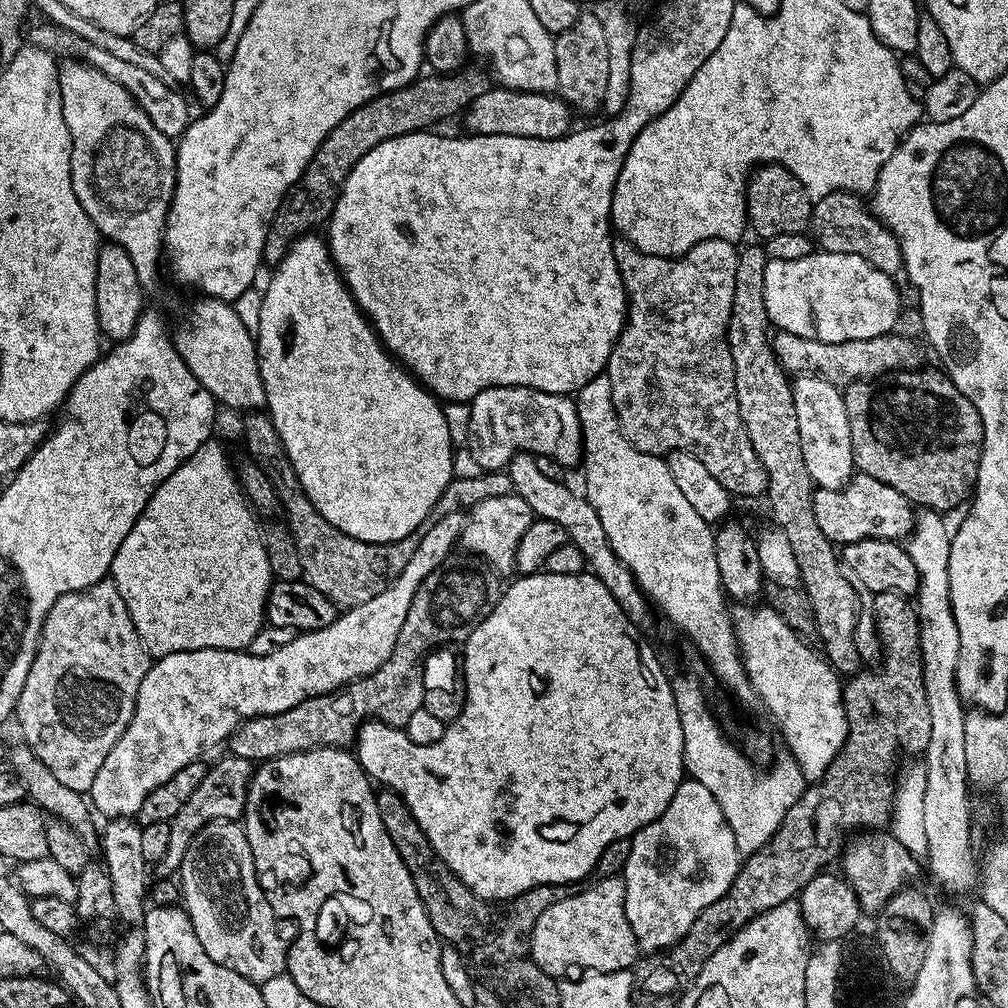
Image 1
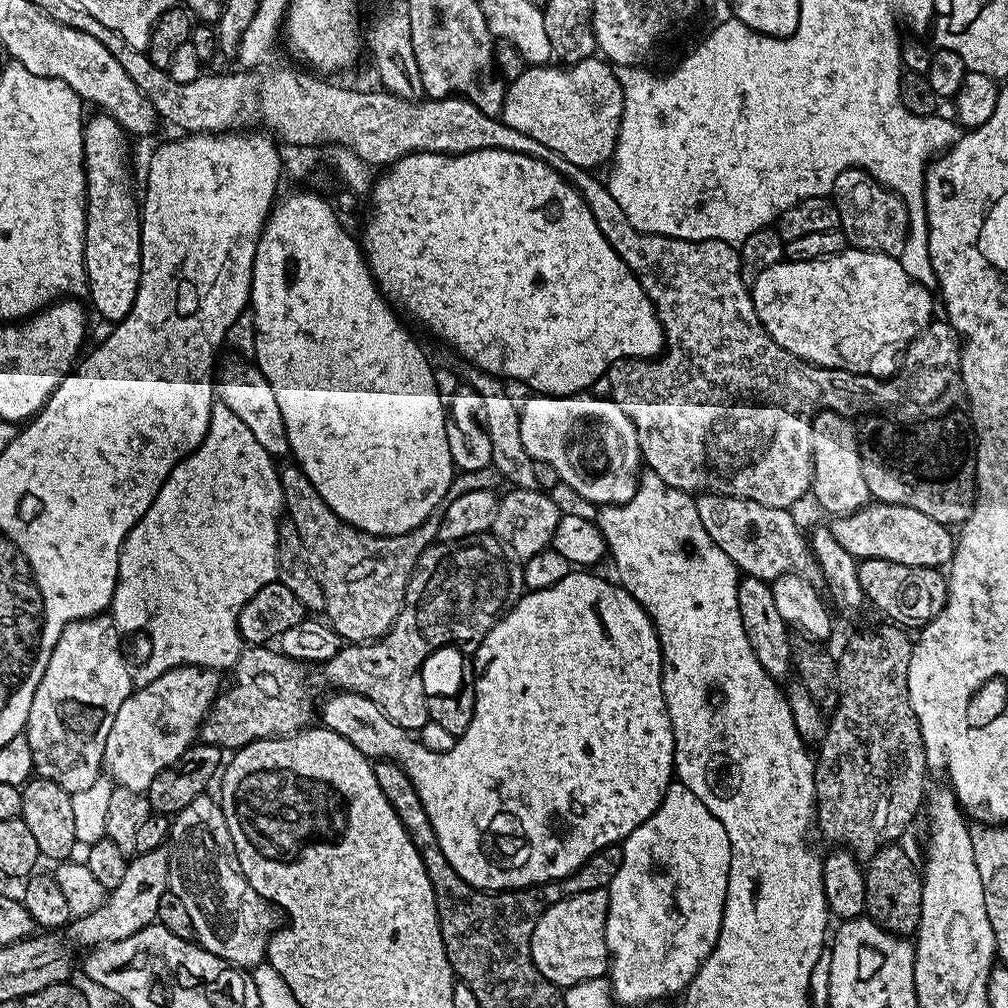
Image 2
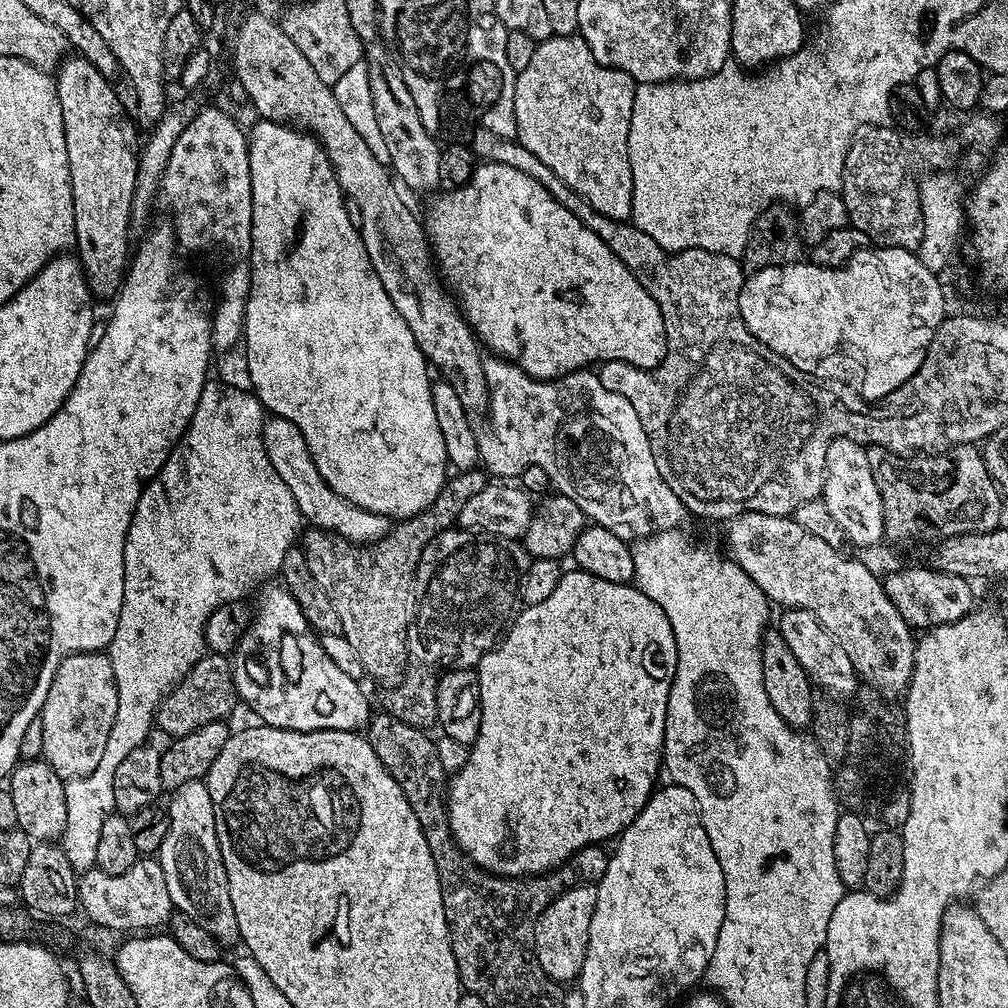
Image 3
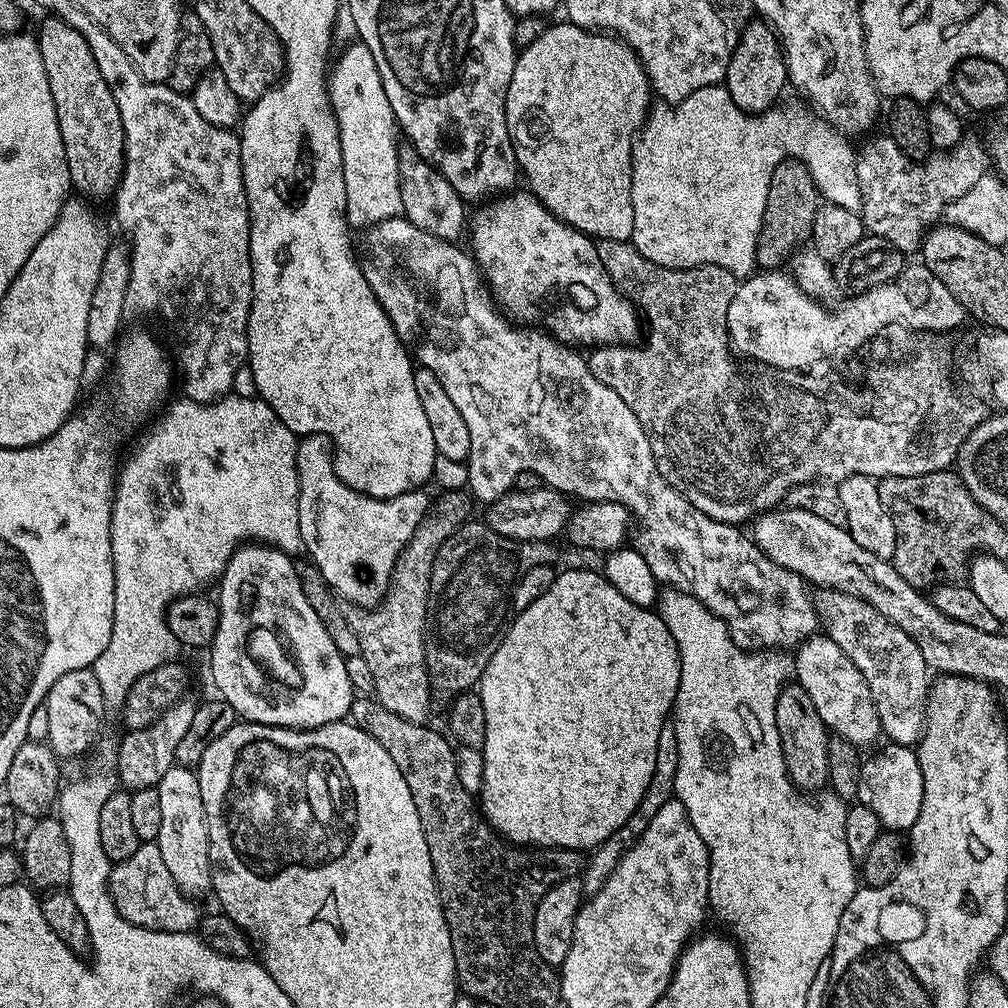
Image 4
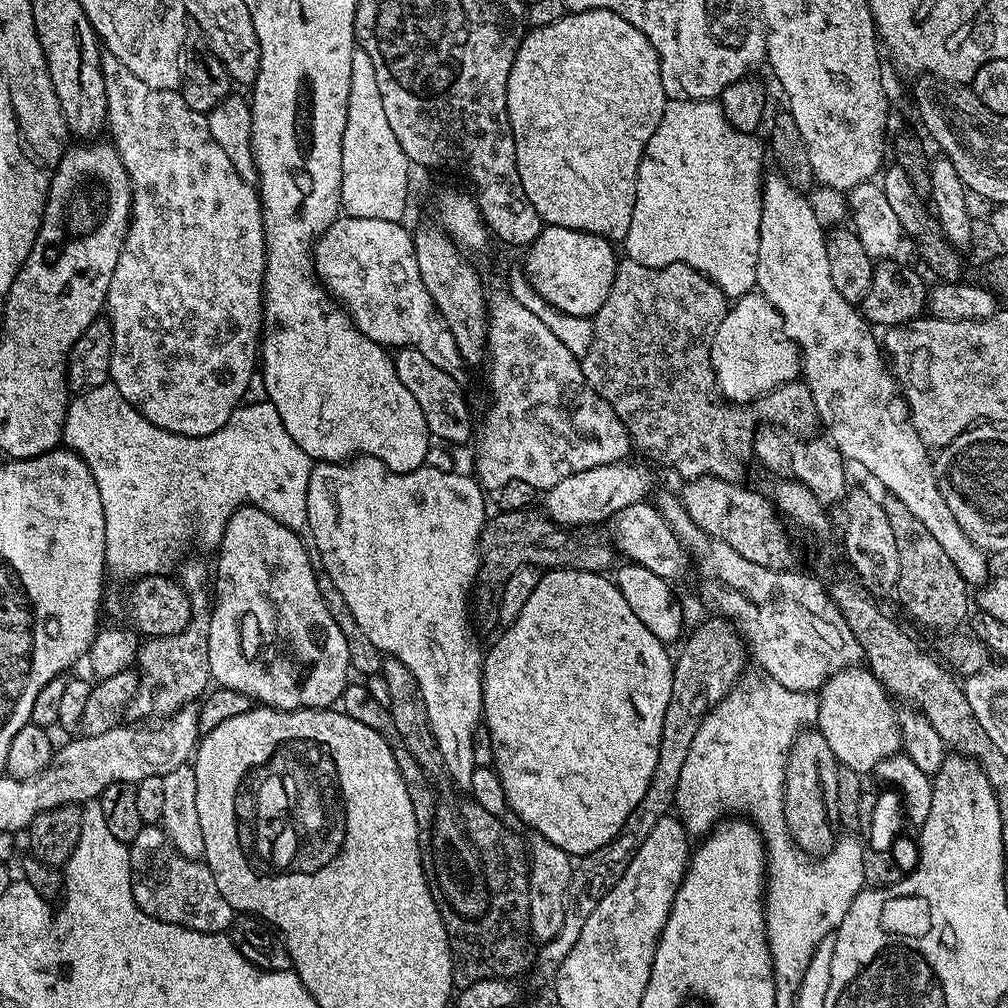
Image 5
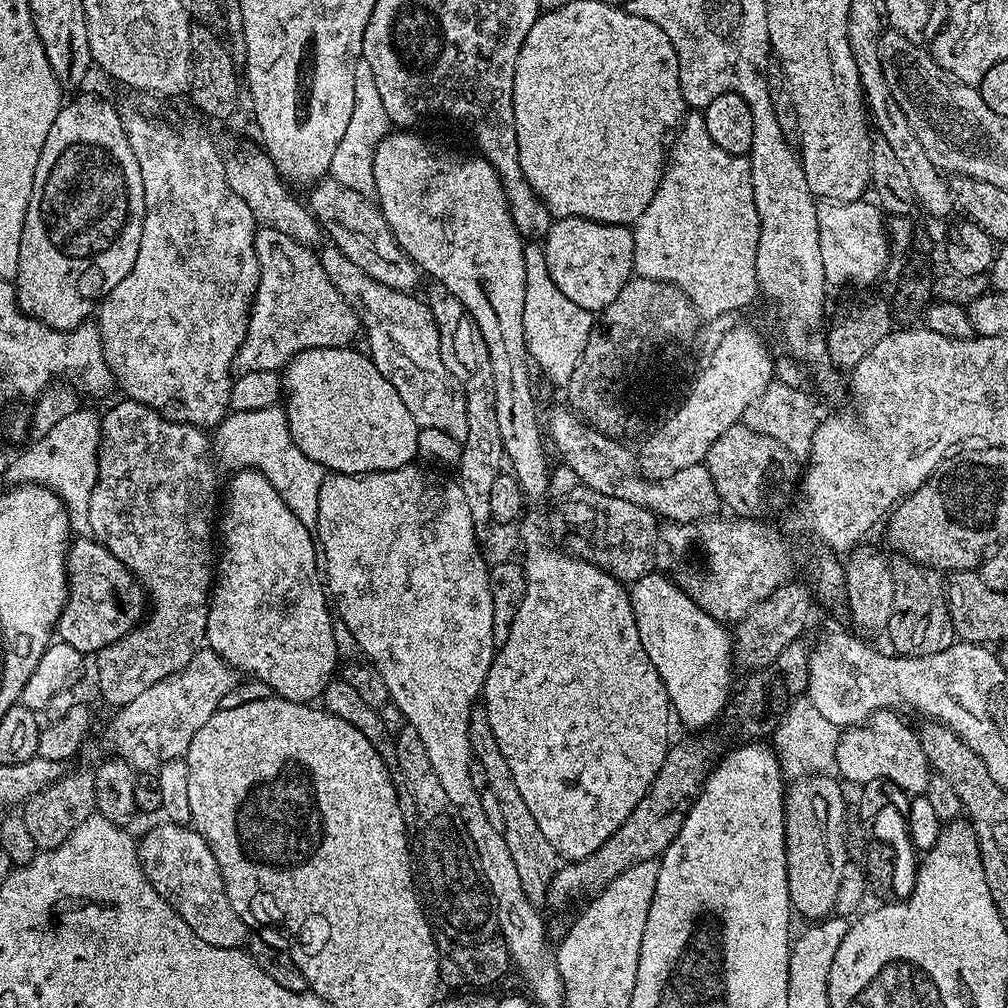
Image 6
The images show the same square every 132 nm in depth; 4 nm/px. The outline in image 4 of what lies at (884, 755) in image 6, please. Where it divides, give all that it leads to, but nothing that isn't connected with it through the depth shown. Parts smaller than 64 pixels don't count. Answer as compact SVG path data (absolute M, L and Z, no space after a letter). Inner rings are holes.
M817 634L803 640L800 647L795 649L794 676L806 694L810 694L829 733L857 746L872 744L876 736L881 735L878 710L874 706L870 686L866 686L866 678L862 678L858 666L842 654L842 646L838 646L838 642L831 640L827 634Z

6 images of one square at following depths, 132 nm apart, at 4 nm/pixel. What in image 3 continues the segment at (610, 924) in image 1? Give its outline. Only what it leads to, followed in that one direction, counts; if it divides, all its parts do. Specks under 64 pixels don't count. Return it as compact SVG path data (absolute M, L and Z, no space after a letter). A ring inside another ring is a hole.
M596 885L578 886L569 892L557 896L545 912L540 915L536 924L536 957L538 966L552 980L565 982L575 981L582 970L586 958L586 946L590 938L590 918L594 918L594 902L598 902Z

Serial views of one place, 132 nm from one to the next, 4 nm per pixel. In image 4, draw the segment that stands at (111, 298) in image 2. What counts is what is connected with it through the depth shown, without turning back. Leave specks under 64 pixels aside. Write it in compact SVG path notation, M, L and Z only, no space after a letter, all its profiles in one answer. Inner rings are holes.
M51 14L43 18L45 20L40 24L38 43L42 62L46 66L46 78L50 82L50 94L54 94L54 110L58 110L58 126L62 130L62 146L66 150L72 187L81 197L93 201L104 200L107 196L109 199L120 185L124 173L124 131L122 117L118 115L118 106L114 103L114 94L110 94L110 86L106 86L102 70L98 70L98 62L94 62L94 54L90 54L86 38L82 38L82 34L78 34L78 30L74 30L74 26L62 18Z

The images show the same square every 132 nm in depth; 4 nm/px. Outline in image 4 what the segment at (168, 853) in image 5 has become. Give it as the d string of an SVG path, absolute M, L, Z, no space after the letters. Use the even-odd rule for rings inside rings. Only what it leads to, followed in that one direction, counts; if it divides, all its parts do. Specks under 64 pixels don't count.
M144 842L130 858L119 861L113 867L108 879L108 890L114 902L126 918L126 922L134 922L134 926L142 926L146 930L159 932L190 932L199 925L202 911L195 899L183 892L174 882L162 850L155 842Z

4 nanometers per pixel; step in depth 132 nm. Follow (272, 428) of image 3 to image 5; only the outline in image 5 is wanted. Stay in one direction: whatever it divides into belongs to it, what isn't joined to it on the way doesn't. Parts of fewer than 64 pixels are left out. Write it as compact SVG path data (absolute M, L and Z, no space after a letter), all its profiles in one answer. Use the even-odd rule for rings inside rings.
M361 455L361 456L360 456L360 457L359 457L359 458L356 458L356 459L353 459L353 460L356 460L356 461L354 461L354 462L353 462L353 464L344 464L344 463L348 463L348 462L336 462L336 463L340 463L340 464L332 464L332 463L333 463L333 462L316 462L316 463L313 463L313 465L312 465L312 473L311 473L311 474L310 474L310 482L309 482L309 483L308 483L308 489L307 489L307 490L306 490L306 514L307 514L307 515L308 515L308 517L309 517L309 518L310 518L310 530L311 530L311 531L312 531L312 539L311 539L311 543L312 543L312 544L313 544L313 545L315 545L315 544L316 544L316 552L317 552L317 553L316 553L316 552L315 552L315 555L316 555L316 556L317 556L317 557L318 557L318 560L319 560L319 556L318 556L318 555L320 555L320 560L321 560L321 562L322 562L322 563L324 563L324 568L323 568L323 571L324 571L324 572L325 572L325 573L326 573L326 575L327 575L327 576L328 576L328 577L330 577L330 578L331 578L331 580L332 580L332 581L333 581L333 582L334 582L334 586L338 586L338 594L342 594L342 598L343 598L343 599L344 599L344 601L345 601L345 602L346 602L346 606L350 606L350 614L354 614L354 622L358 622L358 626L362 626L362 634L366 634L366 638L370 638L370 642L374 642L374 646L375 646L375 647L376 647L376 648L377 648L377 650L378 650L378 651L379 651L379 652L380 652L380 653L381 653L381 654L383 654L383 655L384 655L384 656L385 656L385 657L388 657L388 658L391 658L391 659L393 659L393 660L397 660L397 661L398 661L398 662L400 662L400 663L401 663L401 664L402 664L402 666L406 666L406 670L410 670L410 674L414 674L414 678L415 678L415 679L416 679L416 681L417 681L417 682L418 682L418 690L422 690L422 702L423 702L423 703L424 703L424 705L425 705L425 706L426 706L426 718L427 718L427 719L428 719L428 721L429 721L429 722L430 722L430 730L431 730L431 731L432 731L432 737L433 737L433 738L434 738L434 742L435 742L435 743L436 743L436 745L437 745L437 746L438 746L438 750L439 750L439 751L440 751L440 753L441 753L441 754L442 754L442 762L443 762L443 763L444 763L444 772L445 772L445 773L446 773L446 776L449 776L449 778L450 778L450 779L452 779L452 780L453 780L453 782L454 782L454 783L456 783L456 784L457 784L457 786L458 786L458 787L460 787L460 788L462 788L462 790L468 790L468 789L470 789L470 774L474 774L474 770L475 770L475 769L476 769L476 768L477 768L477 767L476 767L476 763L475 763L475 762L474 762L474 730L475 730L475 729L476 729L476 727L478 727L478 725L480 725L480 723L481 723L481 722L482 722L482 713L483 713L483 711L484 711L484 653L485 653L485 649L484 649L484 648L483 648L483 647L481 647L481 648L480 648L480 644L479 644L479 642L478 642L478 641L476 641L476 636L475 636L475 634L474 634L474 633L472 633L472 624L471 624L471 622L470 622L470 621L468 621L468 595L470 595L470 594L471 594L471 592L472 592L472 583L474 583L474 582L475 582L475 580L476 580L476 571L478 571L478 570L479 570L479 568L482 568L482 556L481 556L481 553L480 553L480 551L481 551L481 546L480 546L480 535L481 535L481 534L483 534L483 532L484 532L484 531L485 531L485 530L486 530L486 515L485 515L485 516L484 516L484 496L485 496L485 497L486 497L486 492L485 492L485 489L483 489L483 488L481 488L481 487L480 487L480 485L479 485L479 483L477 483L477 481L476 481L476 480L475 480L475 479L473 479L473 477L472 477L472 476L471 476L471 475L468 475L468 476L469 476L469 477L468 477L468 476L463 476L463 474L462 474L462 473L460 473L460 472L443 472L443 470L442 470L442 469L440 469L440 468L431 468L431 466L425 466L425 467L422 467L422 468L416 468L416 469L415 469L415 470L413 470L413 472L392 472L392 471L391 471L391 470L389 470L389 468L387 468L387 466L386 466L386 465L384 465L384 464L383 464L383 462L381 462L381 461L380 461L380 460L375 460L375 459L374 459L374 457L373 457L373 456L365 456L365 455Z

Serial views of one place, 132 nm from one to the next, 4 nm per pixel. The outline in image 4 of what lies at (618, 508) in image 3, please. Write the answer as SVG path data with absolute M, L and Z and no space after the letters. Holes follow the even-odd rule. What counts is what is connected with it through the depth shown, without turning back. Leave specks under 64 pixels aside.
M403 215L373 224L371 228L363 233L363 236L364 253L359 253L358 259L366 282L370 282L370 290L374 290L374 298L378 298L382 310L388 315L398 338L408 349L413 361L419 367L430 370L430 374L434 374L434 378L438 378L438 382L442 382L442 387L446 389L446 394L450 394L454 407L458 409L458 414L462 414L462 418L466 421L466 431L470 433L470 454L466 461L466 467L468 467L468 485L466 485L466 488L475 499L477 496L478 499L484 500L483 502L497 500L499 496L504 495L515 485L518 474L522 474L522 470L534 470L534 474L538 474L547 487L554 488L569 497L581 496L579 499L584 502L594 500L618 502L628 508L629 513L634 517L635 523L636 520L640 523L641 532L638 551L642 554L642 558L646 558L646 566L650 566L657 582L670 588L677 588L680 592L698 598L698 602L705 604L710 611L728 625L728 631L731 632L732 639L737 641L741 648L745 650L795 650L800 647L803 640L808 640L817 635L818 629L821 627L820 618L816 615L813 593L811 591L808 593L810 588L803 578L790 570L780 568L770 558L766 558L762 554L762 550L758 550L758 546L753 542L751 535L744 533L743 536L737 525L718 522L714 518L702 514L702 510L695 508L682 493L674 490L674 486L670 486L670 482L666 482L666 478L662 478L662 474L654 462L650 438L638 422L634 410L630 410L630 406L626 406L626 402L622 402L622 398L618 398L618 394L614 394L614 390L610 390L610 386L606 386L602 382L598 382L598 378L594 378L594 374L588 369L587 359L583 355L580 357L576 353L579 351L575 347L552 339L547 331L541 330L539 327L517 327L509 317L505 316L496 307L496 302L492 299L480 275L480 269L476 267L475 259L465 249L464 253L459 248L461 246L459 243L434 238L430 234L418 230L418 226L414 226L410 221L405 220Z

